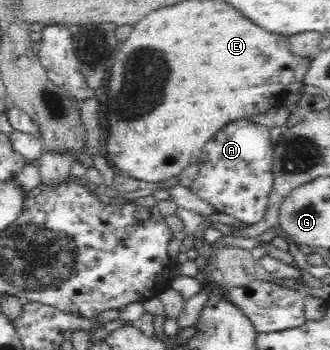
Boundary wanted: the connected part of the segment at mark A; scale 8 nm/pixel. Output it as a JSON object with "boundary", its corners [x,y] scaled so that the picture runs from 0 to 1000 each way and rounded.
{"boundary":[[[748,337],[691,351],[618,414],[603,486],[573,537],[658,609],[685,609],[758,643],[782,637],[803,617],[827,537],[827,426],[818,374],[803,357]]]}

